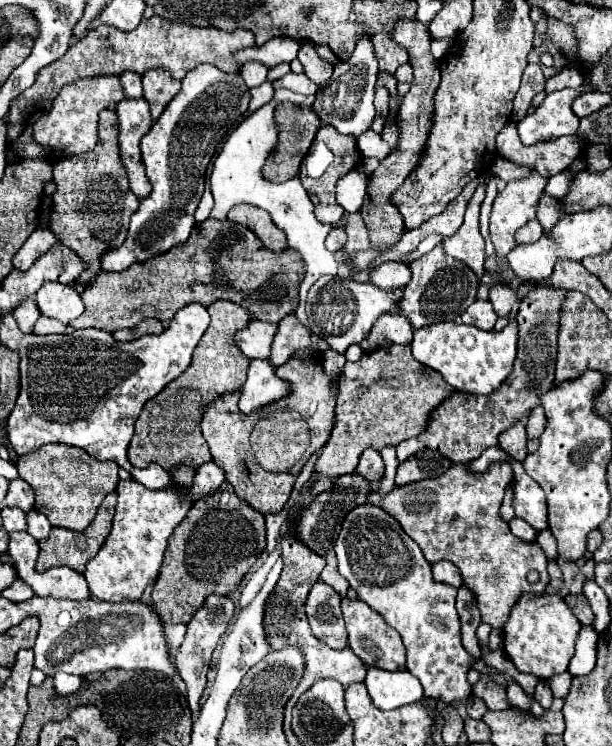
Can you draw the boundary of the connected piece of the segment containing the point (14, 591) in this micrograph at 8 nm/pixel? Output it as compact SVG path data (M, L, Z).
M19 580L19 582L11 584L9 588L5 588L5 590L1 592L1 596L5 596L5 598L11 600L11 602L25 602L25 600L33 598L35 592L33 592L23 580Z

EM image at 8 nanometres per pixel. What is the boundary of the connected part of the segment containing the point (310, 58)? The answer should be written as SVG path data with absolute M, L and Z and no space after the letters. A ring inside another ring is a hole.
M311 44L301 46L297 58L299 58L299 62L303 64L305 74L307 74L307 78L309 78L311 82L315 82L317 86L321 86L323 82L329 80L329 76L331 76L331 68L333 68L333 66L331 66L329 62L321 60Z

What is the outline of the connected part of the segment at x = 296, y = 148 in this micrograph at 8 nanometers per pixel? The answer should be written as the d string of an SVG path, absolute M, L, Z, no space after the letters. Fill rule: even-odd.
M289 102L277 106L275 120L279 126L279 144L263 168L269 182L279 182L279 172L299 172L301 160L321 128L321 118L311 108L299 108Z

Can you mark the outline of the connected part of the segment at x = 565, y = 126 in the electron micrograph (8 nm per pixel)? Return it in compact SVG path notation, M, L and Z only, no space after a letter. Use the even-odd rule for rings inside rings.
M581 84L577 88L565 88L547 94L547 98L533 114L527 114L523 120L517 122L521 142L525 146L533 146L537 142L577 134L579 118L573 114L571 104L577 96L589 92L591 88L593 88L591 84L589 86Z

